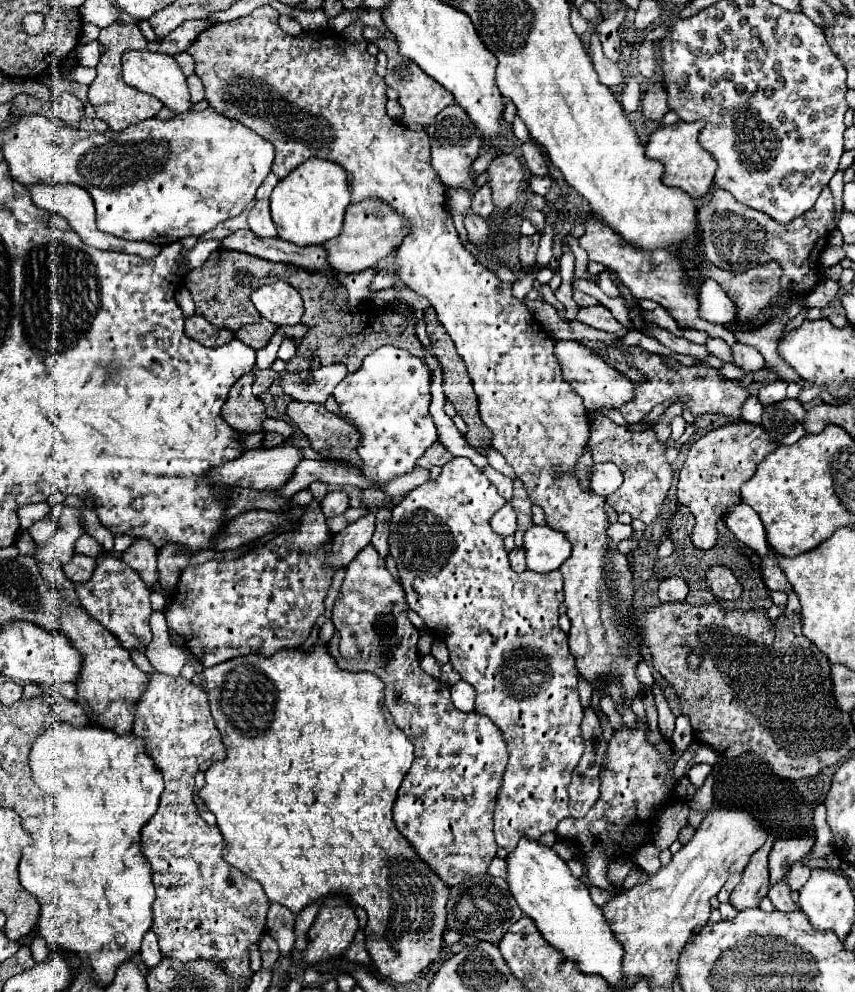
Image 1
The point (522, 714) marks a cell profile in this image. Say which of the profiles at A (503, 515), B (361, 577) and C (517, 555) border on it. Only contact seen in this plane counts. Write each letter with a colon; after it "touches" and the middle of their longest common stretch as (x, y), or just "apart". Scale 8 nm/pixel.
A: touches (490, 521)
B: touches (503, 773)
C: touches (511, 566)

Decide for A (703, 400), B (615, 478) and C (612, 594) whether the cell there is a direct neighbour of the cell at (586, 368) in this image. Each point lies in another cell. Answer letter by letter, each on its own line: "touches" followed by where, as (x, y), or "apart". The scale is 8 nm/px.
A: touches (630, 400)
B: apart
C: touches (567, 380)

